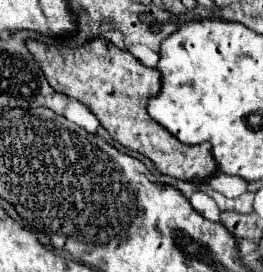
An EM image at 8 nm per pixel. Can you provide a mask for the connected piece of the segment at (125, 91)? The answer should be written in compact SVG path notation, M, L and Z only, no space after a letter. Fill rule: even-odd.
M101 37L79 49L51 47L37 41L27 41L27 47L33 51L33 57L53 89L87 105L117 143L149 157L163 175L183 181L205 181L217 173L209 143L185 145L149 117L147 101L161 91L161 73L157 69L145 67L129 51Z

